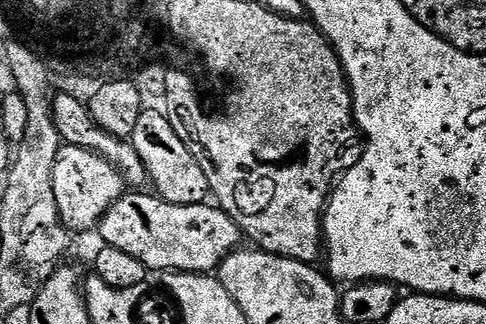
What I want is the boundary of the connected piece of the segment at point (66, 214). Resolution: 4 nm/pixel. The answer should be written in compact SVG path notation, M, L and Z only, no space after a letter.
M69 144L58 150L58 158L54 162L54 202L58 202L60 220L69 233L95 229L112 204L125 192L126 185L120 171L96 152Z

